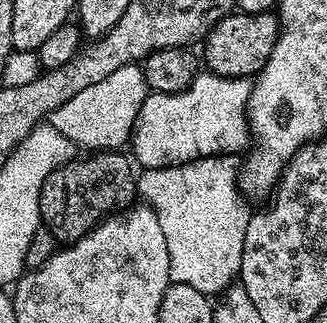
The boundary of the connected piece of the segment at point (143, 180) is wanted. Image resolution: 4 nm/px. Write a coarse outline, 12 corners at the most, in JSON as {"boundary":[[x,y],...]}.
{"boundary":[[235,155],[146,169],[172,283],[218,297],[245,225]]}

